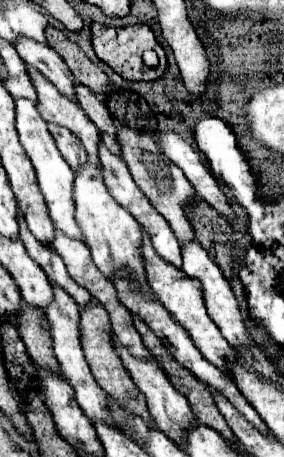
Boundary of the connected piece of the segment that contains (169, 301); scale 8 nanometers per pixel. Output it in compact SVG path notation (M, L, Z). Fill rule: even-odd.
M144 232L142 234L142 246L140 246L142 258L144 258L144 268L146 268L146 280L150 284L150 288L156 292L156 296L160 296L160 302L168 308L168 312L188 330L188 334L192 336L194 344L198 346L198 350L218 368L222 368L224 372L228 372L226 368L226 358L232 360L232 356L238 356L238 352L224 340L224 336L220 334L220 330L216 328L216 324L212 322L212 318L206 312L204 306L204 298L202 298L202 288L198 280L186 278L184 272L180 268L174 268L172 264L168 264L166 260L162 260L160 256L156 256L156 250L152 248L150 236Z

